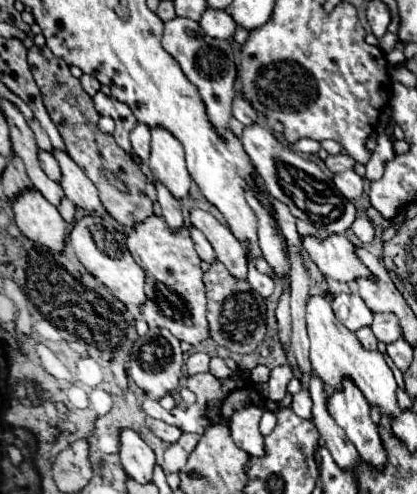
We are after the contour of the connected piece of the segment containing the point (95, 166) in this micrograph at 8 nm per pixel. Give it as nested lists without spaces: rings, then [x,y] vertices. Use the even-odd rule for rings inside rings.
[[[36,45],[28,49],[28,65],[42,93],[48,115],[64,139],[68,155],[84,169],[84,173],[96,185],[104,209],[124,227],[130,227],[136,221],[154,215],[152,201],[144,193],[146,189],[144,175],[138,171],[134,161],[116,145],[112,135],[98,131],[96,123],[100,115],[94,109],[92,99],[86,97],[86,91],[82,89],[80,81],[70,75],[68,65],[60,57],[54,57],[48,47],[36,47]]]

